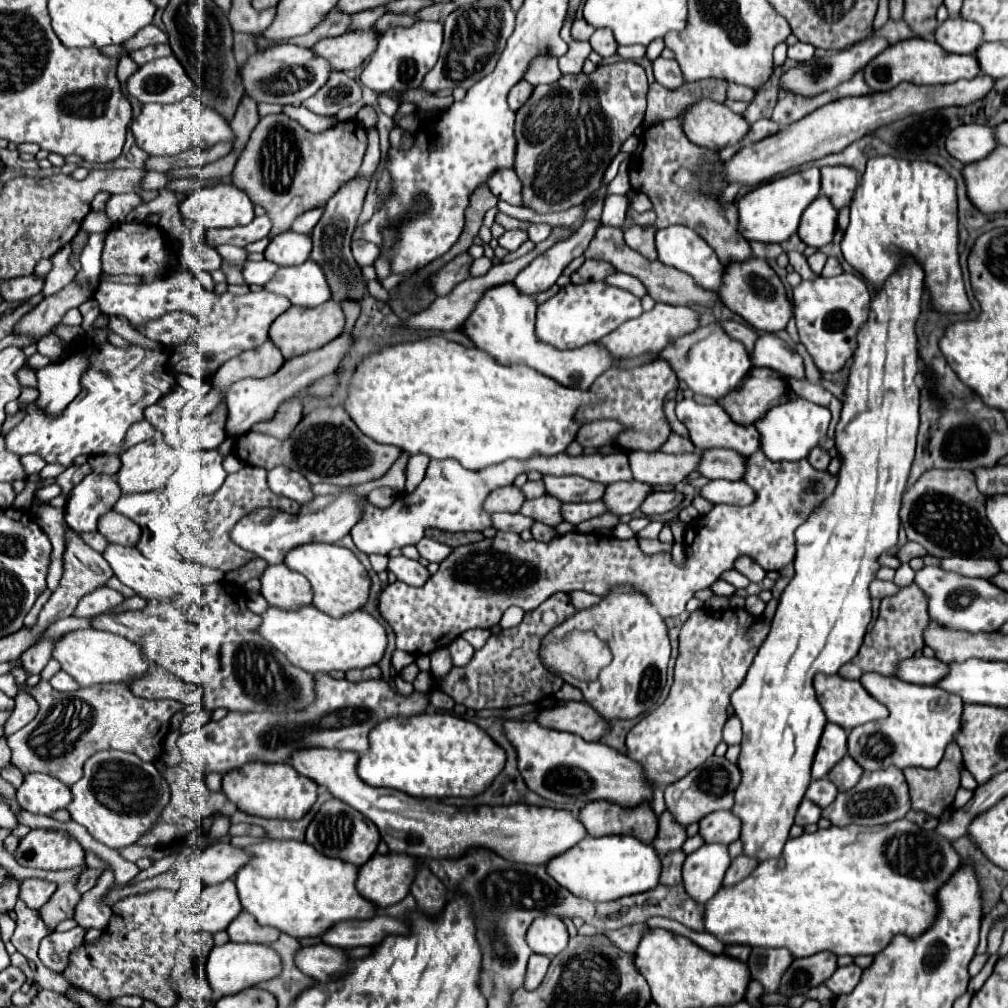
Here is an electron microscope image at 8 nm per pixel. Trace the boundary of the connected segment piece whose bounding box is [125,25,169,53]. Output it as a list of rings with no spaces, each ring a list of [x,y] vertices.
[[[147,25],[147,27],[143,27],[143,31],[139,31],[135,37],[131,37],[125,43],[125,47],[131,53],[135,49],[141,49],[141,47],[147,47],[147,45],[159,45],[159,43],[169,43],[167,35],[161,29],[157,29],[155,25]]]

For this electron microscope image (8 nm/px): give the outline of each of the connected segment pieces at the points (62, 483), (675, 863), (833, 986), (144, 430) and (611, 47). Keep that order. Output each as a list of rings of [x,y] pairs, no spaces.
[[[87,463],[85,465],[71,465],[61,475],[55,477],[55,483],[61,487],[61,493],[67,495],[89,473],[91,473],[91,467]]]
[[[683,849],[679,851],[671,851],[663,857],[663,875],[661,875],[661,881],[663,885],[677,885],[681,883],[681,867],[683,867],[683,861],[685,861],[685,853]]]
[[[847,965],[847,967],[839,967],[831,979],[827,979],[827,983],[823,983],[825,987],[829,987],[835,995],[841,995],[841,993],[851,993],[855,989],[855,985],[859,983],[861,979],[861,973],[863,969],[857,967],[857,965]]]
[[[141,419],[139,423],[133,423],[127,431],[127,445],[137,445],[141,441],[147,441],[147,439],[153,439],[155,435],[155,427],[147,421],[147,419]]]
[[[597,29],[591,39],[589,39],[591,47],[595,53],[599,53],[601,57],[611,57],[617,53],[617,43],[613,39],[611,29]]]

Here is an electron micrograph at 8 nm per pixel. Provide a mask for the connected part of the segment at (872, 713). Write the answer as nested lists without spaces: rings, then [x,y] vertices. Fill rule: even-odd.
[[[817,675],[813,685],[817,691],[817,701],[823,707],[827,721],[845,727],[845,731],[851,731],[857,725],[877,721],[877,719],[883,719],[889,715],[887,707],[883,703],[879,703],[873,695],[869,695],[869,691],[859,681],[843,679],[839,675]]]

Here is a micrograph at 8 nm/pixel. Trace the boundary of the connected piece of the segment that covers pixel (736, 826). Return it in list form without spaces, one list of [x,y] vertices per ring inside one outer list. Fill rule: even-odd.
[[[713,811],[699,821],[699,827],[699,835],[705,839],[705,843],[729,845],[737,841],[741,833],[741,821],[737,815],[733,815],[733,811]]]

